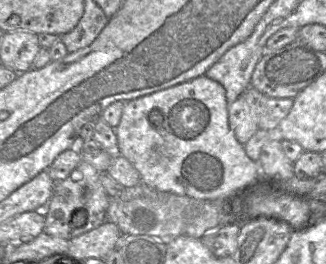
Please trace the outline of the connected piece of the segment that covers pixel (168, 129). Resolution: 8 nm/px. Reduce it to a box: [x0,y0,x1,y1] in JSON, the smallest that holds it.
[115,75,260,201]

